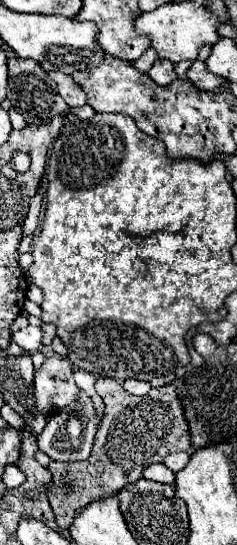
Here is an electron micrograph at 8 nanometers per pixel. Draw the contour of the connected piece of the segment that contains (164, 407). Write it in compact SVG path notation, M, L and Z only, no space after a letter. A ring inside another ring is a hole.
M172 384L155 388L144 397L130 395L124 389L96 393L104 399L106 413L96 433L90 459L80 463L50 461L54 487L48 491L48 501L62 529L68 529L74 513L86 507L90 501L118 493L122 487L136 483L142 477L144 467L152 463L162 463L170 453L188 451L192 447L184 411ZM64 479L68 479L66 485L58 487L56 483L62 483Z

